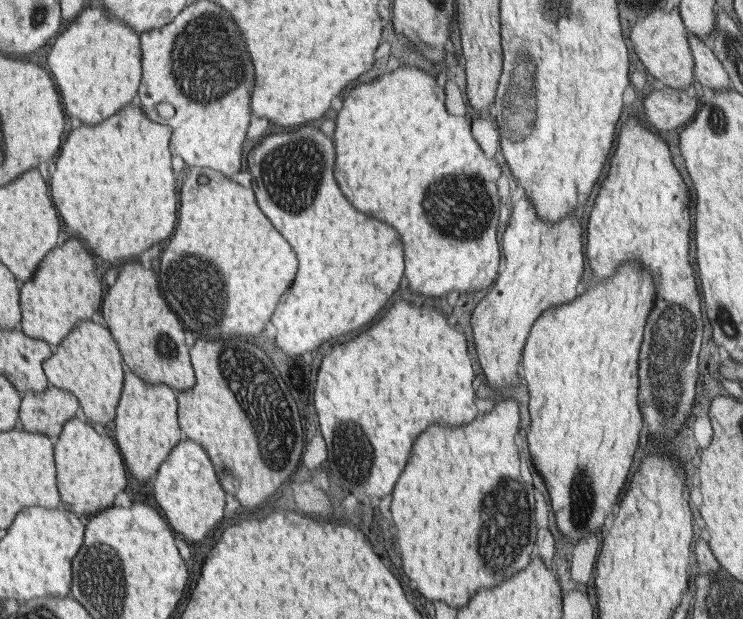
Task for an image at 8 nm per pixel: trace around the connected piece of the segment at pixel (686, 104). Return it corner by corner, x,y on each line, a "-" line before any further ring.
662,85
653,88
645,98
644,114
654,128
665,132
692,120
698,108
698,100
688,96
688,90

